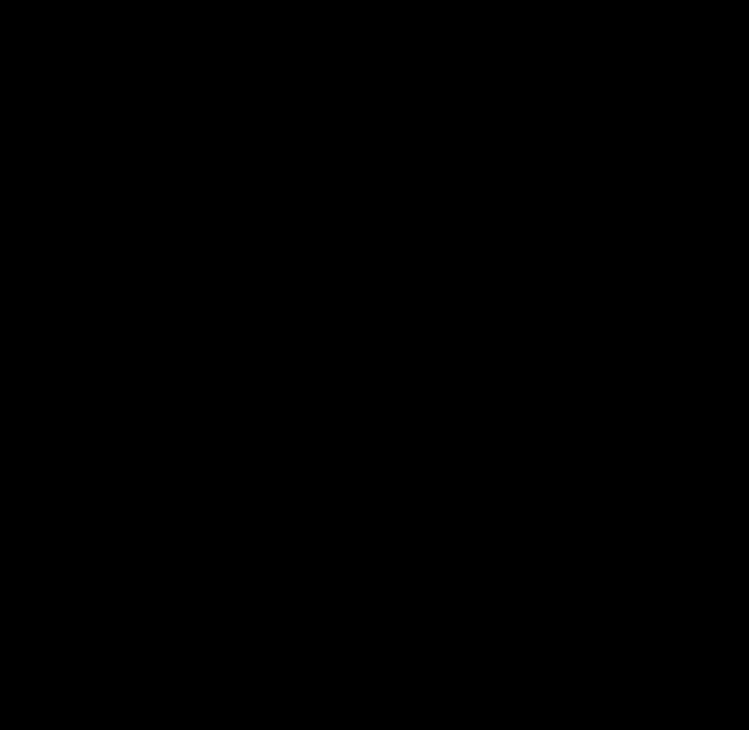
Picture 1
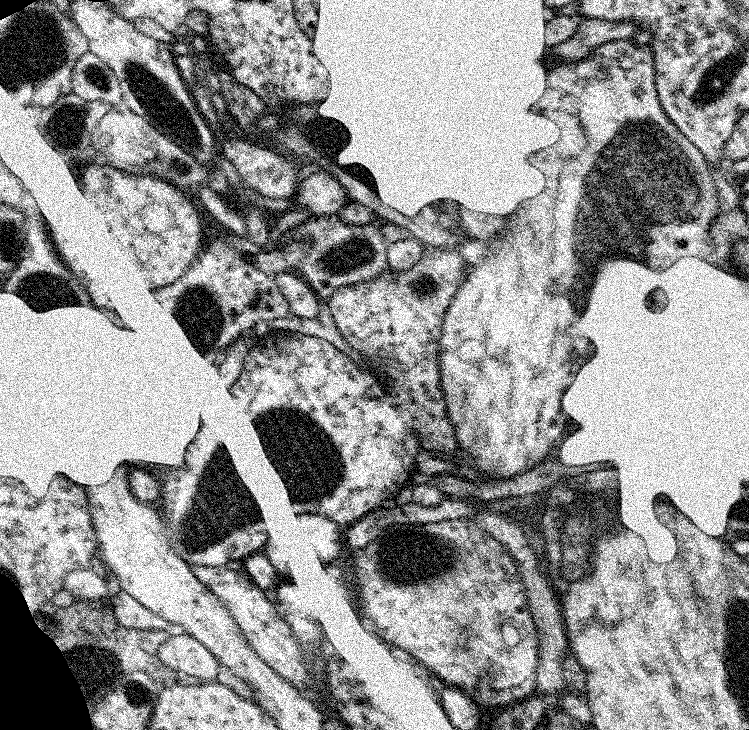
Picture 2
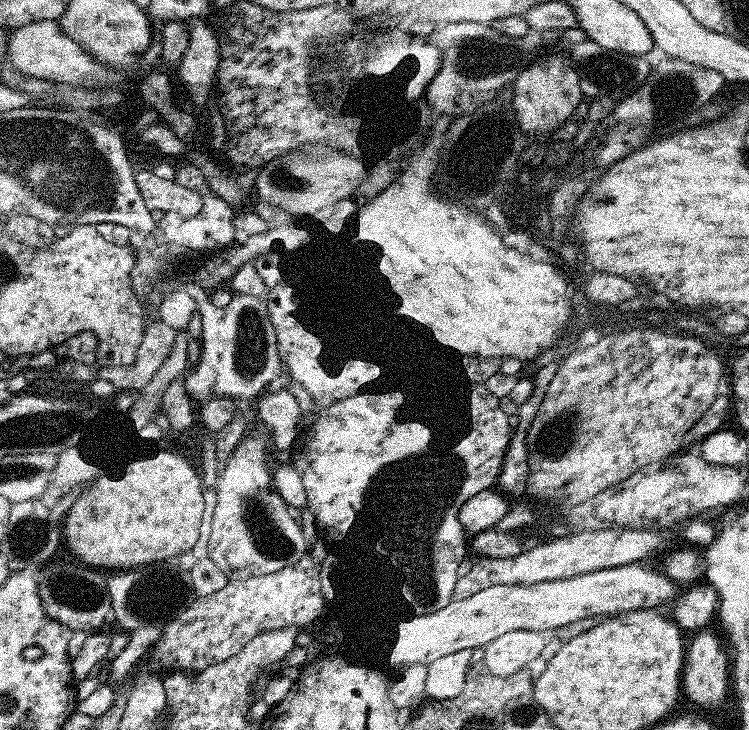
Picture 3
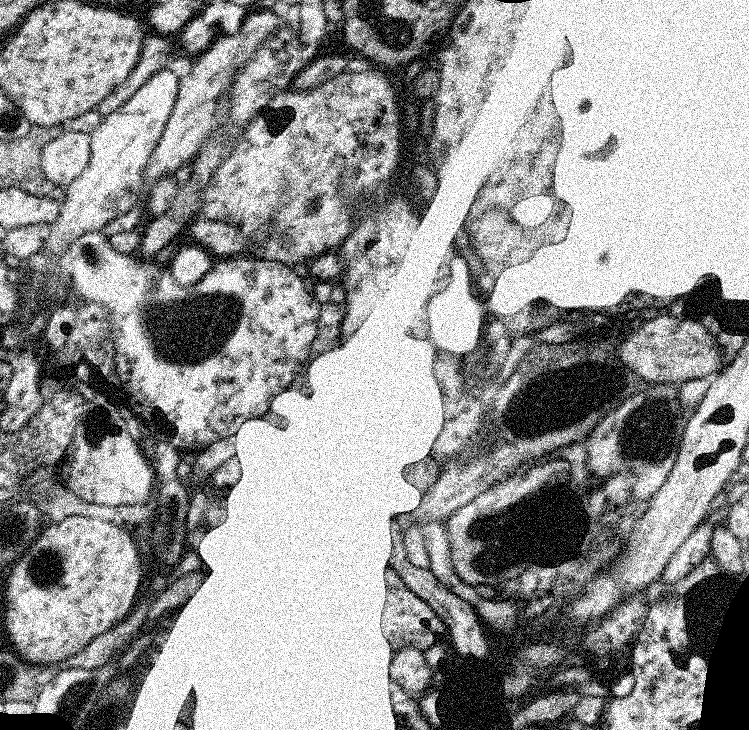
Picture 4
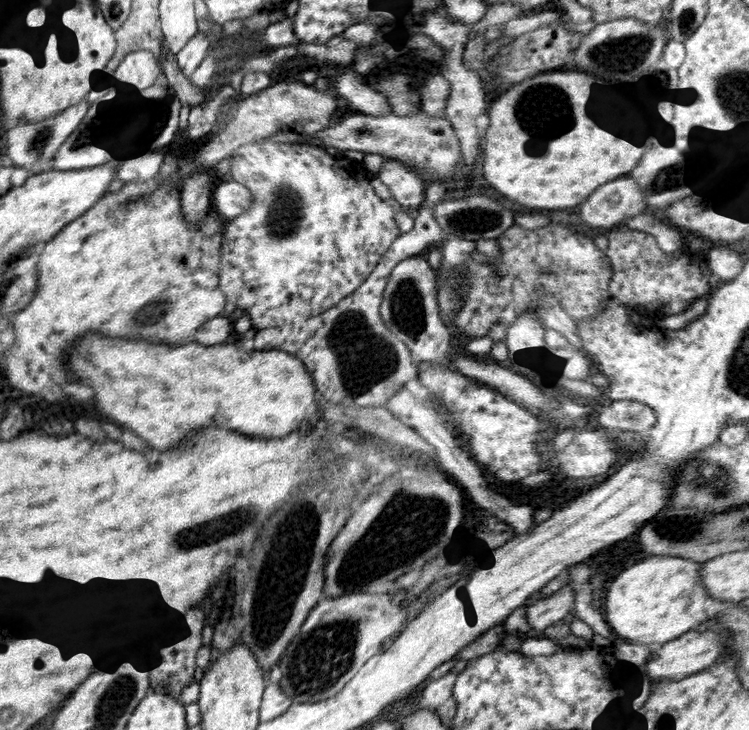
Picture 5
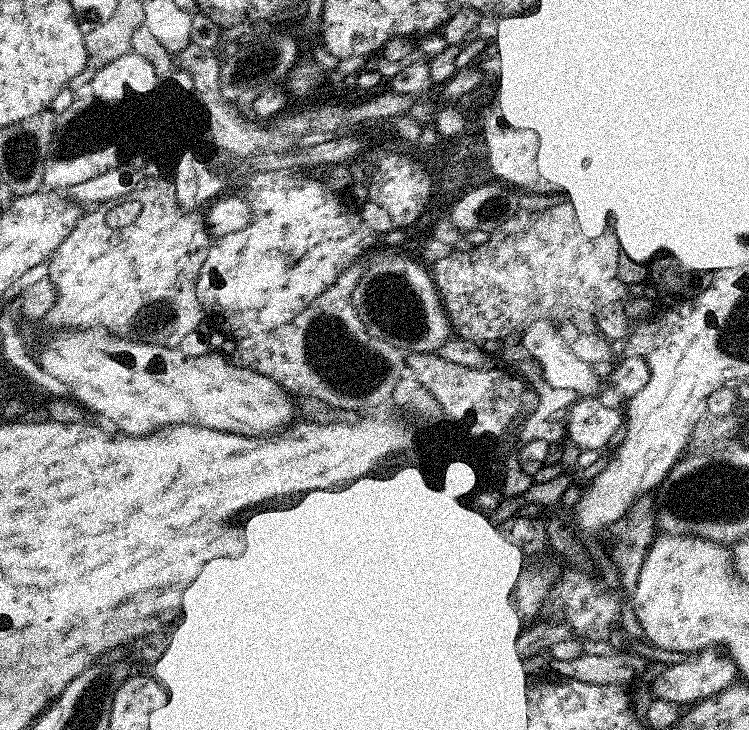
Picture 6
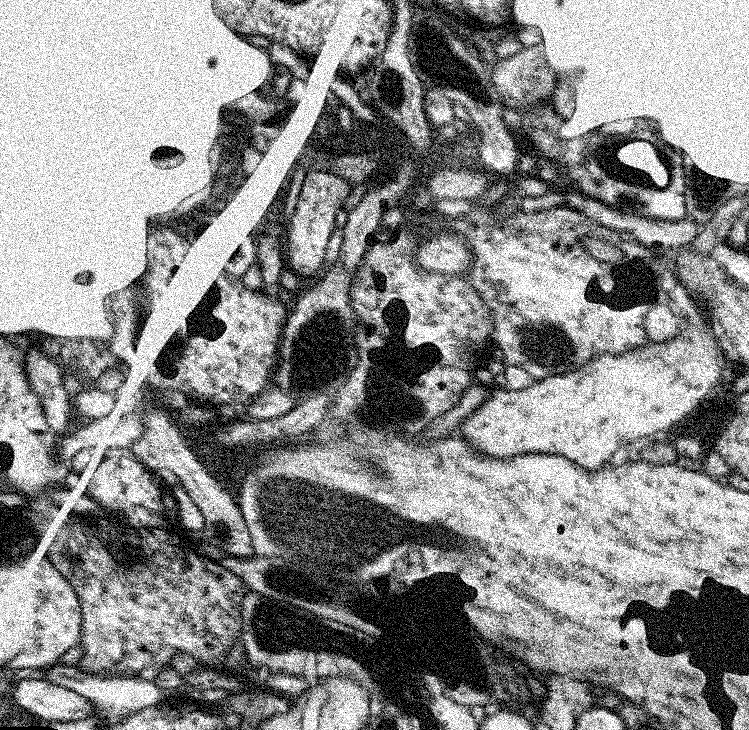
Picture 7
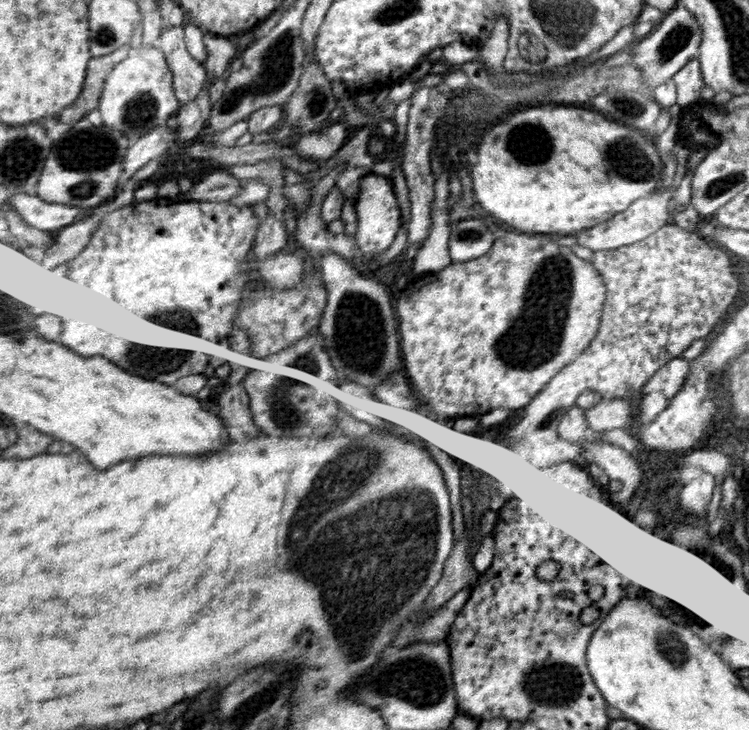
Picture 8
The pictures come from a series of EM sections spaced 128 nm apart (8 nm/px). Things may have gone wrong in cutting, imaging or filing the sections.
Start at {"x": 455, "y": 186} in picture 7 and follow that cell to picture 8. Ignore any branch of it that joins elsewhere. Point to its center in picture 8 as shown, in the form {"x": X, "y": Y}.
{"x": 220, "y": 187}

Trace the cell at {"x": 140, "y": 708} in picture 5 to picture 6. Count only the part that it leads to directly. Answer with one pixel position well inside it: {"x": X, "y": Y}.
{"x": 141, "y": 702}

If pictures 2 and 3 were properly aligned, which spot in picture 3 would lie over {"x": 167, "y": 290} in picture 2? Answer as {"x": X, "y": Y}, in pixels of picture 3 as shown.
{"x": 211, "y": 521}

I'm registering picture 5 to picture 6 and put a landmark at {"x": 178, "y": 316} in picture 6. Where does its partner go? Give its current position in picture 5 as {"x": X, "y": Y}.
{"x": 204, "y": 300}

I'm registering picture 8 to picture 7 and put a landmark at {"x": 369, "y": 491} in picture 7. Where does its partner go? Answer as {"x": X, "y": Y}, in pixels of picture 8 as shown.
{"x": 331, "y": 512}

